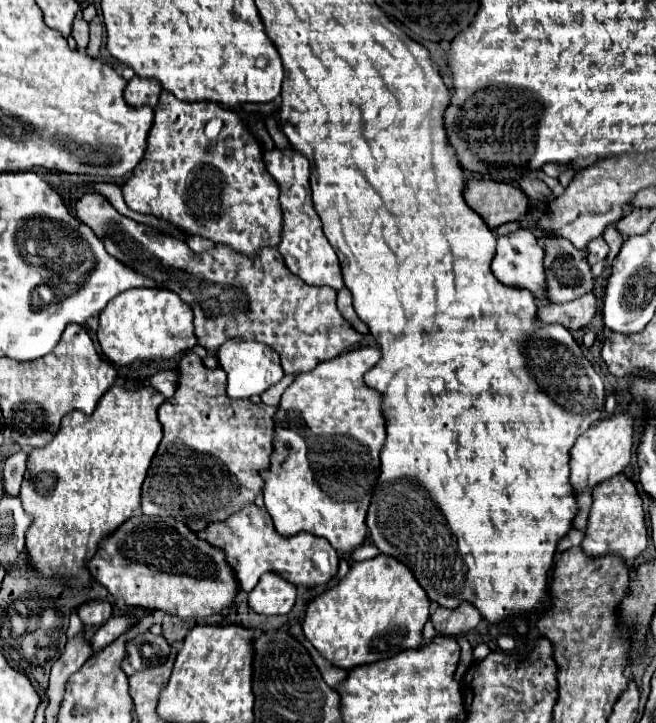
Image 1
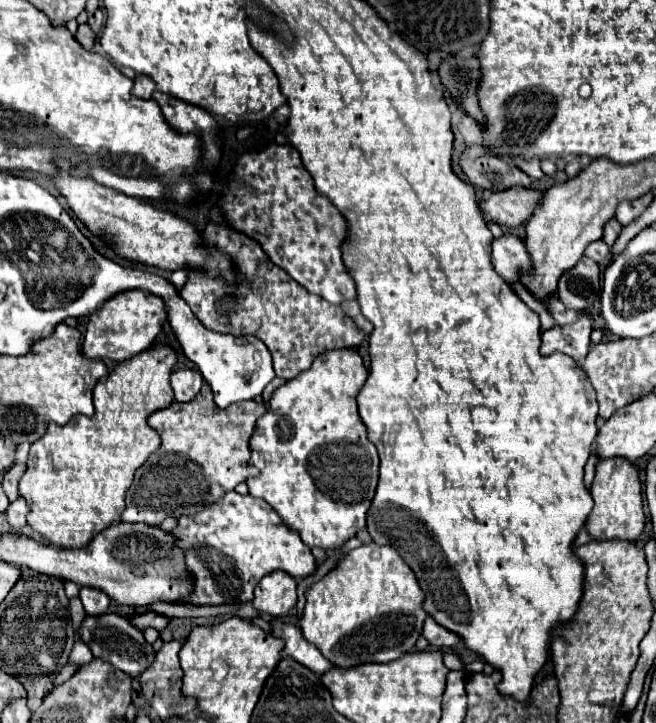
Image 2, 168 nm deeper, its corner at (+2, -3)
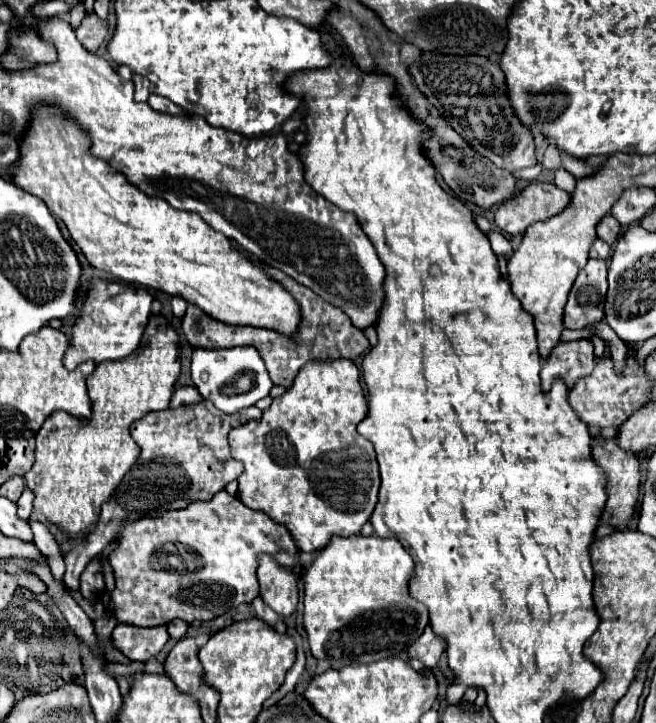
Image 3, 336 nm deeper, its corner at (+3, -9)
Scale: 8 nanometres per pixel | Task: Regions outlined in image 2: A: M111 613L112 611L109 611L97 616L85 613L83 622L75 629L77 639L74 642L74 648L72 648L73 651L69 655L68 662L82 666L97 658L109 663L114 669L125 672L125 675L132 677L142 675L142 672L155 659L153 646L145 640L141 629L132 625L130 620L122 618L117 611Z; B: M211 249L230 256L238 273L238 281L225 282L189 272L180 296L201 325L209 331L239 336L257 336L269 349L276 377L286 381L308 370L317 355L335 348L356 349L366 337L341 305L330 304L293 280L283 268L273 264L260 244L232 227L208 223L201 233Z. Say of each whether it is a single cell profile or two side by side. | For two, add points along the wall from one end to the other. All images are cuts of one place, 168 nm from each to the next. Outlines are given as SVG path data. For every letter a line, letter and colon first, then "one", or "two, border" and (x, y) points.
A: two, border (77, 638), (87, 646), (93, 659)
B: one

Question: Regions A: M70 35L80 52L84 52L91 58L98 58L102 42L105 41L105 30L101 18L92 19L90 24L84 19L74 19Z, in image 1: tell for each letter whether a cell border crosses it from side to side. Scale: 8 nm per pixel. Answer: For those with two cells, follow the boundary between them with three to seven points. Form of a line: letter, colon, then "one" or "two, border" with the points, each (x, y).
A: two, border (89, 24), (88, 42), (84, 51)

